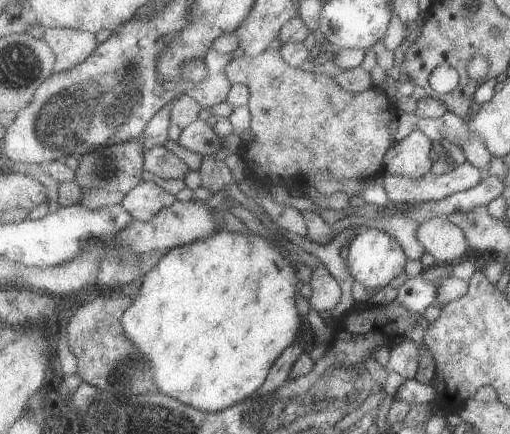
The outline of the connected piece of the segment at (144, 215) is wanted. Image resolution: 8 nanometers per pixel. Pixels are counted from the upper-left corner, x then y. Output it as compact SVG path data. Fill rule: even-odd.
M140 182L124 199L122 205L141 222L149 222L162 209L176 203L176 195L154 183Z

